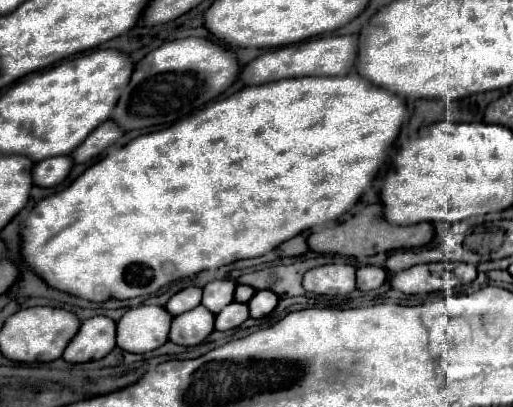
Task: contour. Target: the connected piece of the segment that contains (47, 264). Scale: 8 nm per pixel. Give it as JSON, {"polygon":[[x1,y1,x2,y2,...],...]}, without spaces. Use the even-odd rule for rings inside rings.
{"polygon":[[343,75,343,77,297,77,297,79,281,79,257,87,243,87,241,91,207,105,205,109,147,135,139,135,127,145,115,149,105,155,97,163,93,163,85,173,81,173,71,185,65,189,41,199,31,213,23,221,21,229,21,257,31,267,31,271,43,279,51,289,101,303,107,299,133,299,139,295,151,295,159,291,163,285,191,277,205,269,219,269,223,265,231,265,239,259,261,257,273,251,283,241,311,229,317,225,325,225,329,221,339,219,347,213,363,195,363,191,373,183,377,171,387,157,389,147,397,139,401,125,405,123,409,111,405,99,371,85,367,79,359,75]]}

